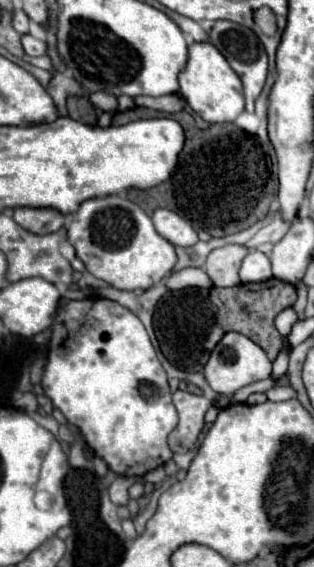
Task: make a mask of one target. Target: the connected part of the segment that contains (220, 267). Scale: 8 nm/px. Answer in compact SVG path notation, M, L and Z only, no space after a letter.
M225 245L215 251L205 261L205 273L217 287L229 287L229 285L239 285L241 279L237 277L239 265L245 259L249 249L245 245Z

